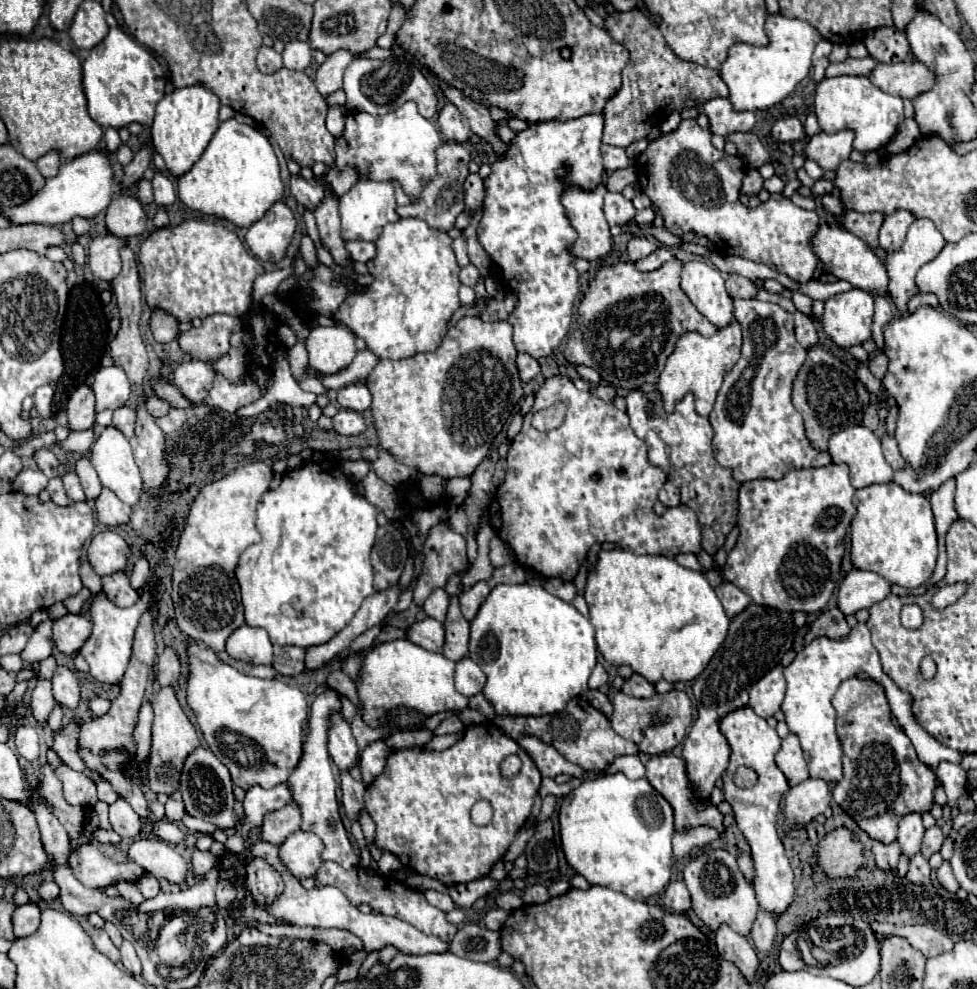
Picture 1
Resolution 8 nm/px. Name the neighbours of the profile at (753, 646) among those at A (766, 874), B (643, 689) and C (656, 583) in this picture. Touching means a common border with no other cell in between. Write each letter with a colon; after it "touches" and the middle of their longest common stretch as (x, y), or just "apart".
A: touches (726, 737)
B: apart
C: touches (715, 652)

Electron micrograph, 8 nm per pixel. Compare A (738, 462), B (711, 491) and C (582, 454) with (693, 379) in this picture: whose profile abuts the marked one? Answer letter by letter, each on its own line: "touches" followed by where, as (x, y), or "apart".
A: touches (732, 367)
B: touches (678, 401)
C: apart

